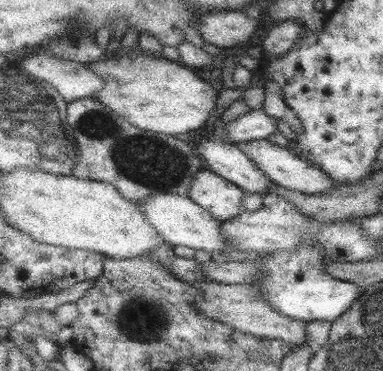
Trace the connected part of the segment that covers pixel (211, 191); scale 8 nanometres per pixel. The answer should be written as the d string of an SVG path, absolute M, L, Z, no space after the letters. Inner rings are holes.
M209 169L202 170L197 176L190 189L190 198L216 219L225 222L246 211L242 206L242 197L246 192L238 185Z

